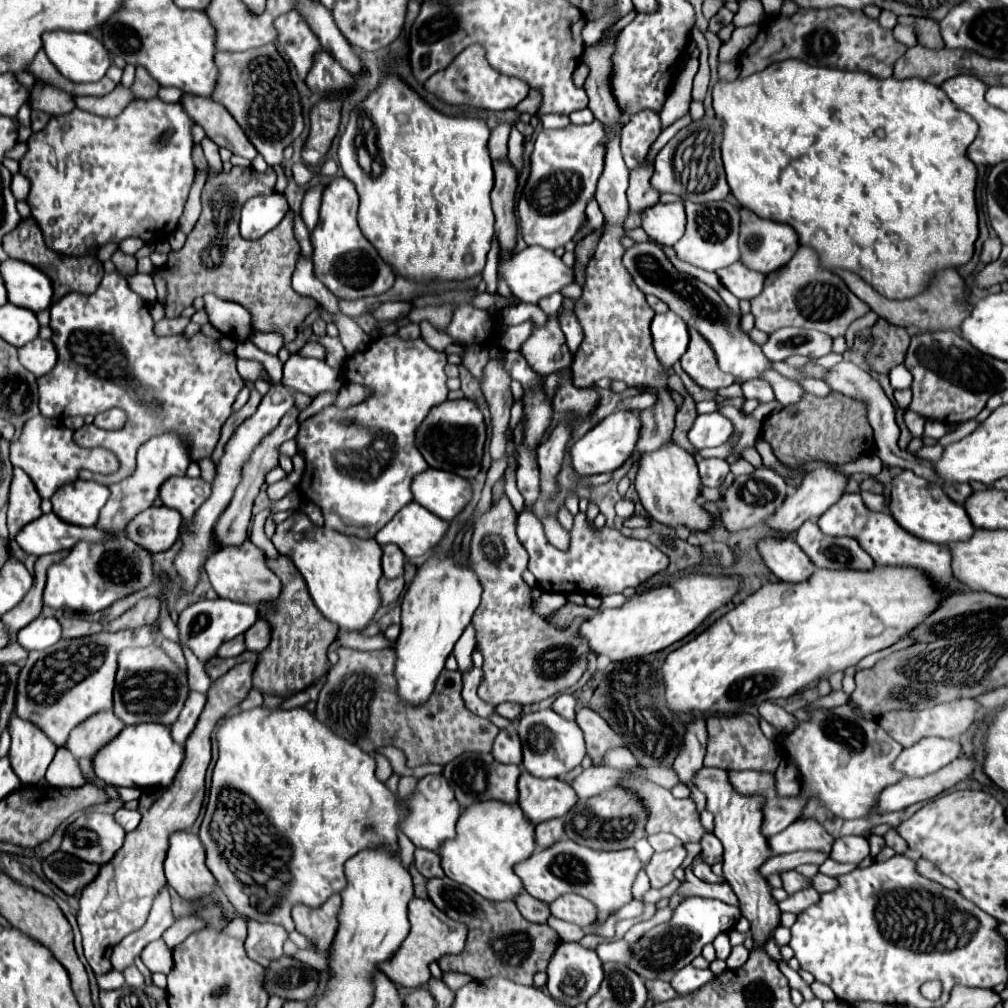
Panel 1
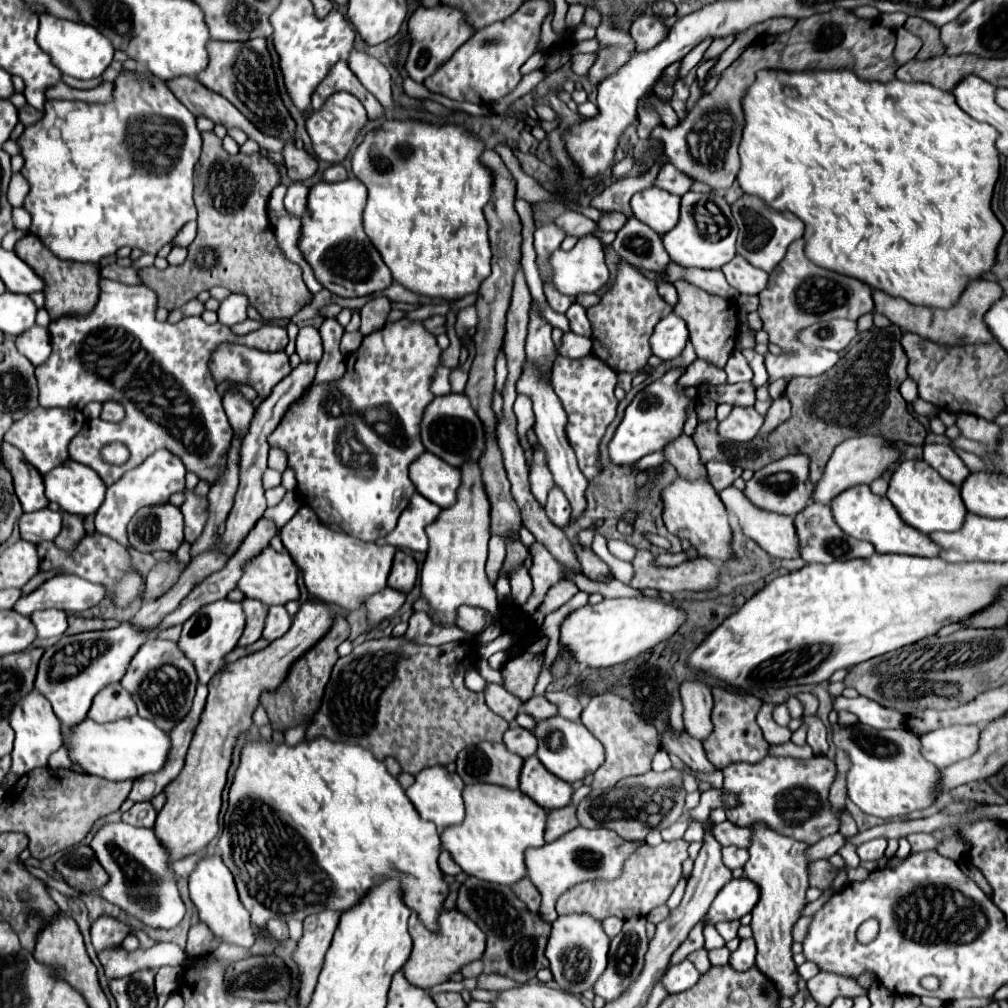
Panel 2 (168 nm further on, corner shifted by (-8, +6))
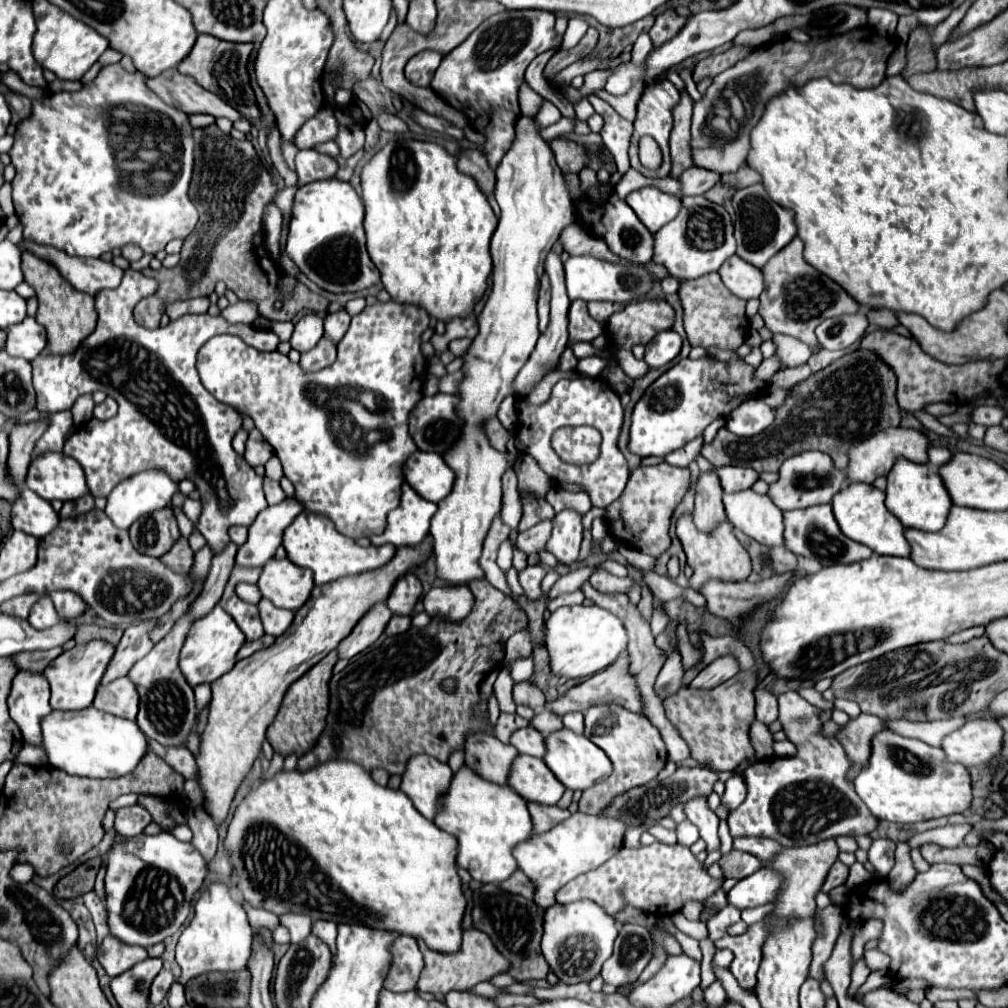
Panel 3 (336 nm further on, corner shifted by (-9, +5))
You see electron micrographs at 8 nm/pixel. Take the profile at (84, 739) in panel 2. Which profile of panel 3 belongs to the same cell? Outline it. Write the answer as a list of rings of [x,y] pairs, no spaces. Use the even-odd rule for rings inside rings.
[[[87,707],[77,713],[53,711],[45,723],[41,723],[45,751],[53,767],[71,775],[109,779],[129,775],[137,763],[149,753],[149,741],[135,721],[121,719],[109,713],[101,713],[95,707]]]

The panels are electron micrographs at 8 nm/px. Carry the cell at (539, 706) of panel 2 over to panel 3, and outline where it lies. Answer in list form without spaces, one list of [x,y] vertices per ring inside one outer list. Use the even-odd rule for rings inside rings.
[[[623,653],[609,669],[603,669],[601,673],[589,677],[587,681],[571,687],[565,695],[561,695],[555,701],[549,701],[545,707],[557,717],[563,717],[569,711],[587,711],[593,705],[605,705],[605,703],[615,703],[629,711],[641,713],[641,697],[637,693],[637,687],[633,685],[633,677],[629,677],[629,671],[627,671],[627,653]]]

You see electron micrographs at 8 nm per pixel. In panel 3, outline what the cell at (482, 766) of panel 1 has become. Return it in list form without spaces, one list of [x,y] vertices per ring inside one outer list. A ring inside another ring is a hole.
[[[469,735],[465,743],[465,767],[497,785],[507,783],[517,755],[513,745],[501,743],[491,735]]]

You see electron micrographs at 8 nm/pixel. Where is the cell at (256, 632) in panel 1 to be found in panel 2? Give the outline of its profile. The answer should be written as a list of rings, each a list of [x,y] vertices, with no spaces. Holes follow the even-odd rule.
[[[270,606],[268,616],[266,616],[266,626],[264,626],[264,638],[268,642],[284,636],[292,624],[292,618],[284,606]]]

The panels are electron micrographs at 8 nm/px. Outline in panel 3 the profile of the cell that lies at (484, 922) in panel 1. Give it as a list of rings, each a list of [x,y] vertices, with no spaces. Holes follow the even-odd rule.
[[[489,883],[473,891],[473,925],[493,939],[497,951],[511,963],[507,973],[519,983],[531,979],[545,979],[545,975],[549,973],[549,965],[539,947],[543,937],[543,915],[545,913],[535,905],[535,901],[507,893],[499,885]]]

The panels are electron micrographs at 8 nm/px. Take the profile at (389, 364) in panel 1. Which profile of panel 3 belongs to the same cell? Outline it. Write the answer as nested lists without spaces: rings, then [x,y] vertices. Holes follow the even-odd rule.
[[[377,303],[377,305],[367,305],[359,315],[355,315],[351,319],[349,331],[345,333],[345,337],[341,339],[341,343],[337,345],[337,361],[317,373],[303,373],[301,367],[297,363],[291,363],[287,355],[279,353],[279,351],[259,351],[253,349],[249,345],[245,345],[239,337],[235,335],[217,335],[213,339],[209,339],[203,349],[199,351],[197,357],[197,369],[199,369],[199,377],[203,387],[219,401],[239,409],[241,413],[247,413],[255,427],[261,431],[261,435],[265,437],[265,441],[273,447],[275,455],[281,459],[285,477],[293,483],[295,487],[295,497],[297,501],[311,513],[317,515],[325,515],[333,521],[335,529],[347,537],[371,537],[371,535],[381,535],[385,531],[387,525],[387,513],[391,509],[397,509],[397,505],[401,503],[401,485],[405,481],[403,477],[403,465],[409,459],[411,453],[417,451],[417,445],[413,445],[413,439],[409,435],[409,413],[415,409],[415,405],[423,399],[423,385],[427,379],[427,359],[421,353],[421,335],[423,331],[429,327],[429,315],[425,309],[415,307],[415,305],[399,305],[399,303]]]

